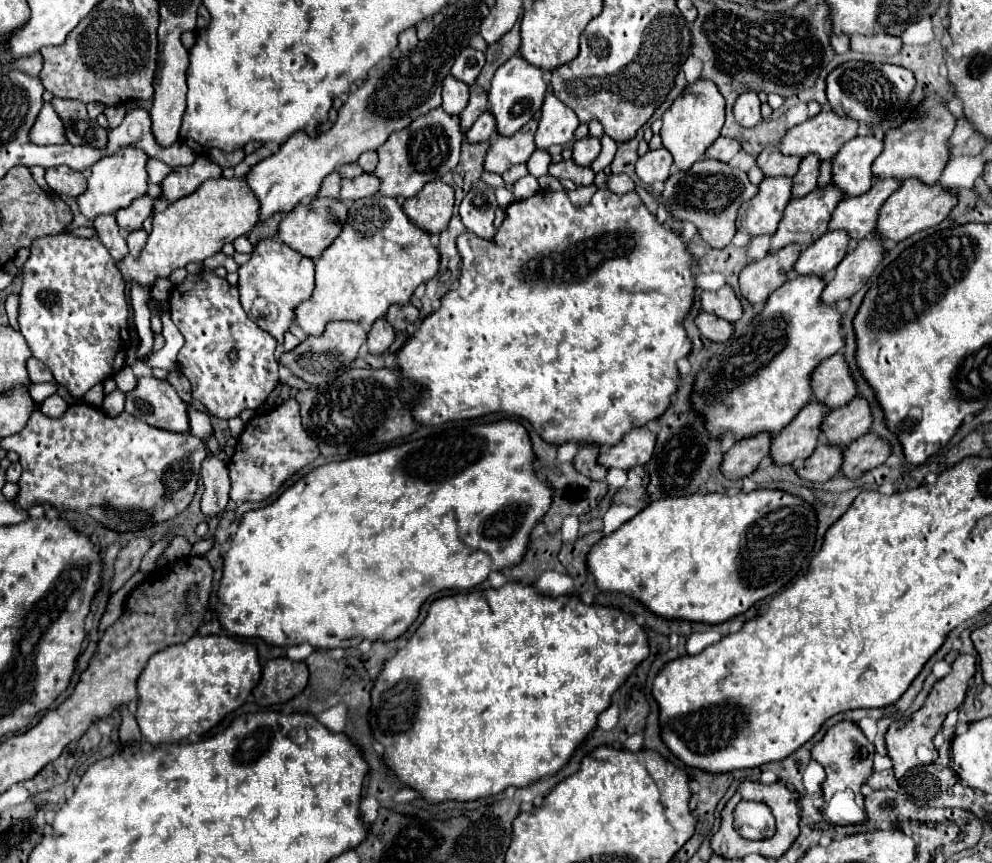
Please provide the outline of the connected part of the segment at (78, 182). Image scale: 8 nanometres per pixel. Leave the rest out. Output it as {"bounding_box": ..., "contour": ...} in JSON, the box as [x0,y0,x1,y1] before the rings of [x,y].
{"bounding_box":[46,165,86,197],"contour":[[[62,165],[62,167],[50,167],[46,169],[46,183],[52,187],[58,195],[76,197],[86,189],[86,175]]]}

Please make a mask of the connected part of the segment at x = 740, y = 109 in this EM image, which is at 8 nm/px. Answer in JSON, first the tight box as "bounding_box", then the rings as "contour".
{"bounding_box":[734,93,760,127],"contour":[[[742,93],[734,103],[734,117],[742,127],[754,127],[760,123],[760,99],[756,93]]]}

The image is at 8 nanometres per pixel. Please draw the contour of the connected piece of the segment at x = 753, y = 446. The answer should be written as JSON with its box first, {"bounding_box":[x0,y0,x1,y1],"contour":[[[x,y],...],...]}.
{"bounding_box":[722,433,770,481],"contour":[[[760,433],[734,443],[722,457],[722,475],[730,481],[748,477],[758,467],[762,457],[768,455],[770,439],[770,435]]]}

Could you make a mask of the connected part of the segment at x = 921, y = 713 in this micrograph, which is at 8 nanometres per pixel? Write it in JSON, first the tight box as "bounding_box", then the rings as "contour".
{"bounding_box":[886,655,976,779],"contour":[[[958,655],[952,663],[952,671],[934,683],[924,705],[904,725],[894,725],[894,723],[890,725],[890,729],[886,733],[886,749],[888,749],[888,757],[892,759],[892,769],[894,769],[896,779],[900,779],[908,769],[922,765],[922,763],[930,763],[938,757],[938,751],[932,745],[932,739],[940,731],[944,717],[962,705],[962,701],[966,697],[968,681],[976,671],[974,665],[976,665],[976,659],[972,655]]]}

